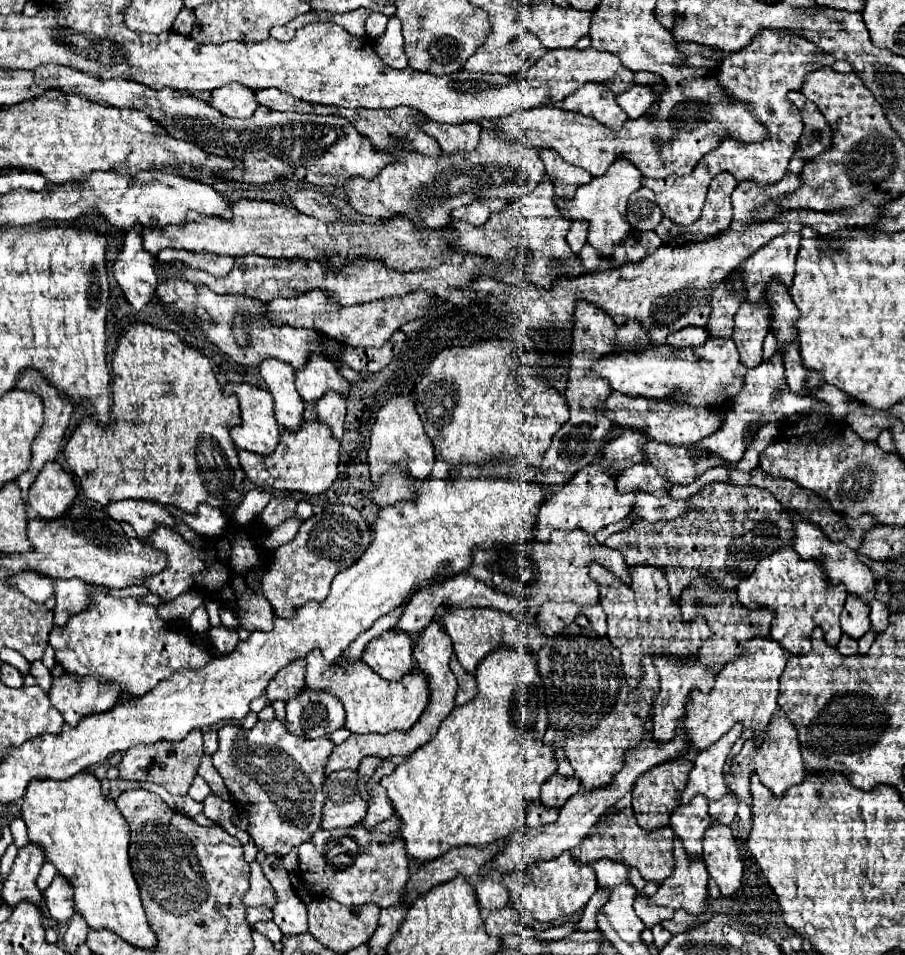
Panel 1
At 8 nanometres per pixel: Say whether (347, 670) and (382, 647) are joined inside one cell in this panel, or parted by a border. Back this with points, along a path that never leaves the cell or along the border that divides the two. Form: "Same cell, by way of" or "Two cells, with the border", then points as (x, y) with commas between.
Two cells, with the border (362, 659), (366, 666), (376, 671), (383, 679), (391, 681), (401, 680), (401, 677), (409, 674), (415, 665)

